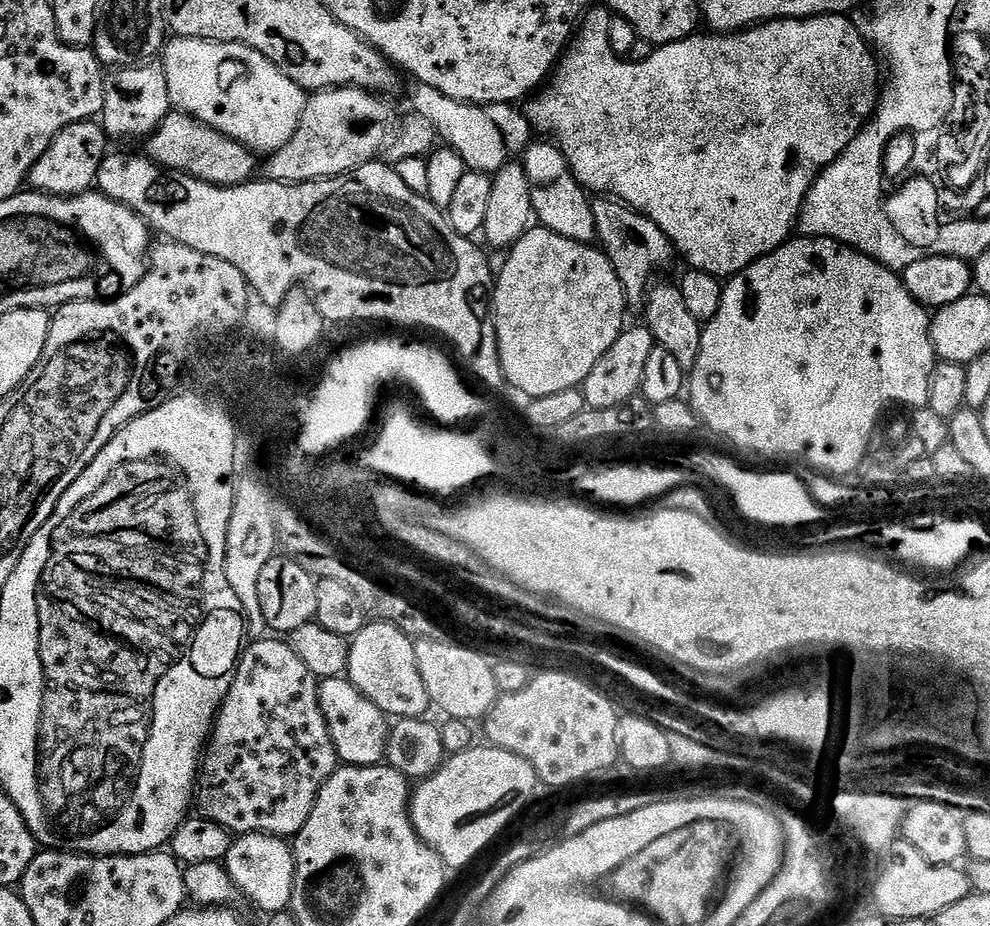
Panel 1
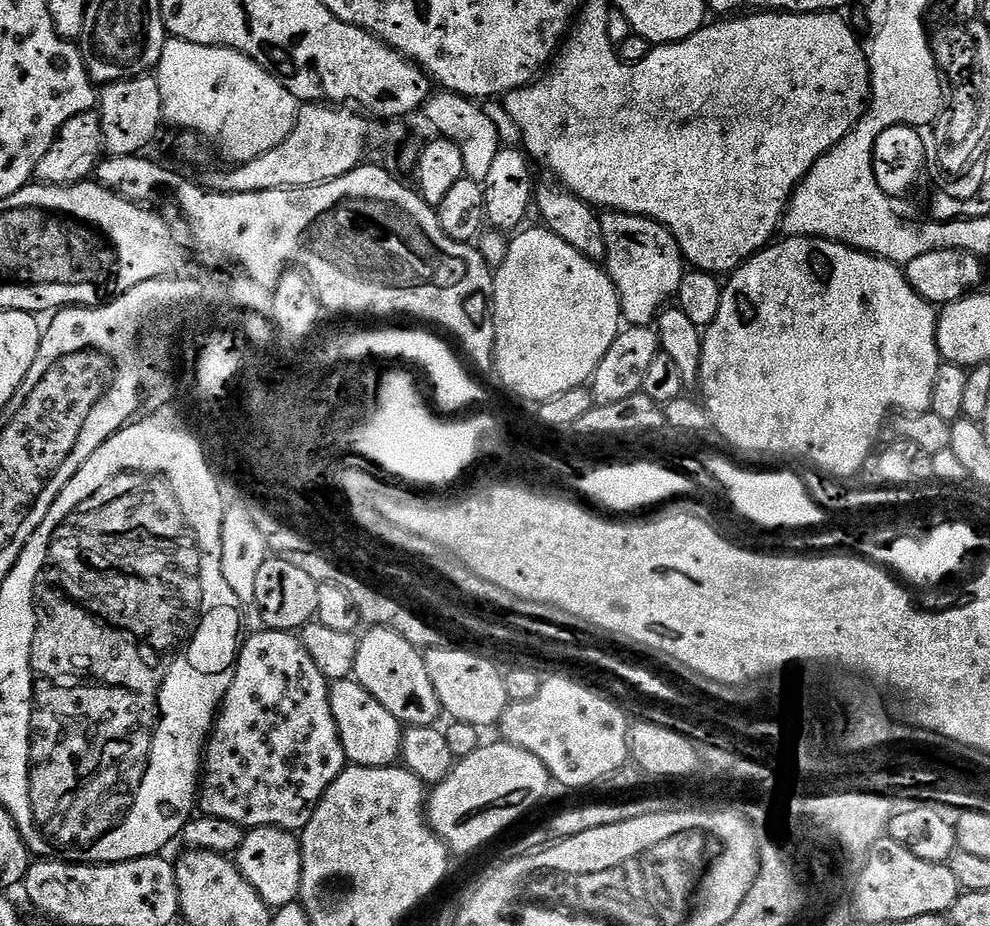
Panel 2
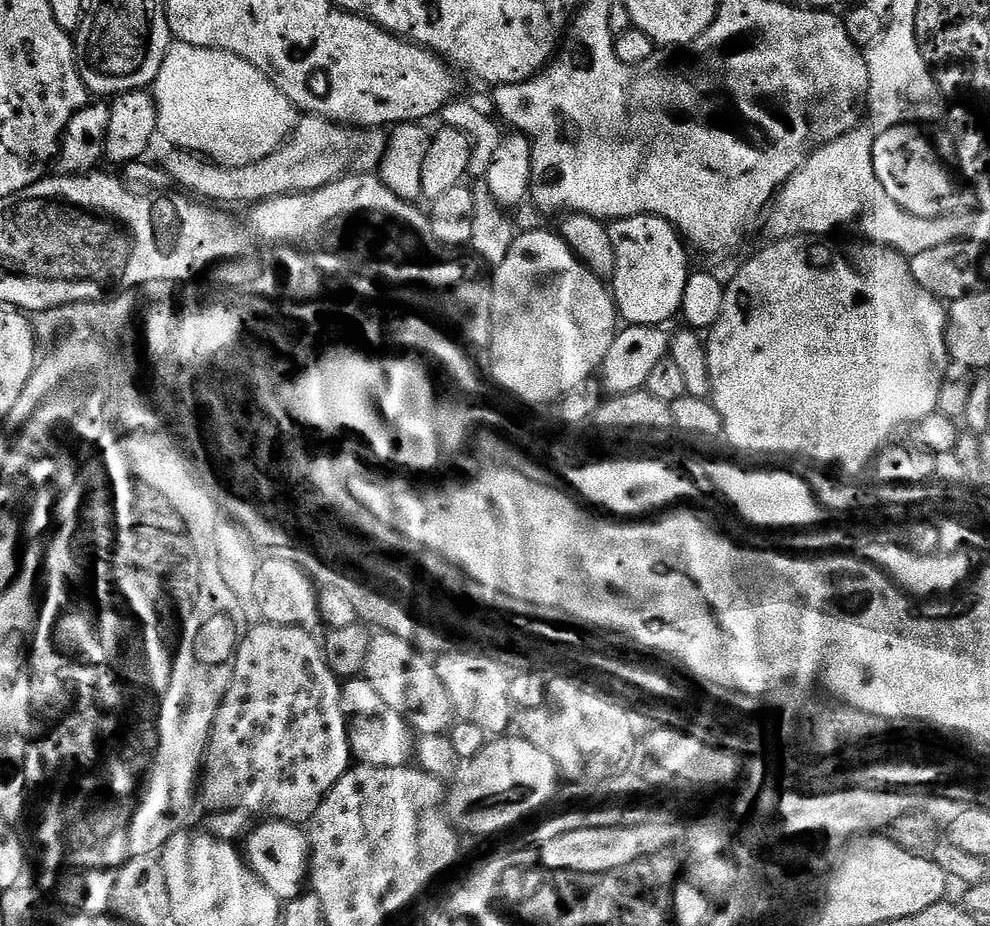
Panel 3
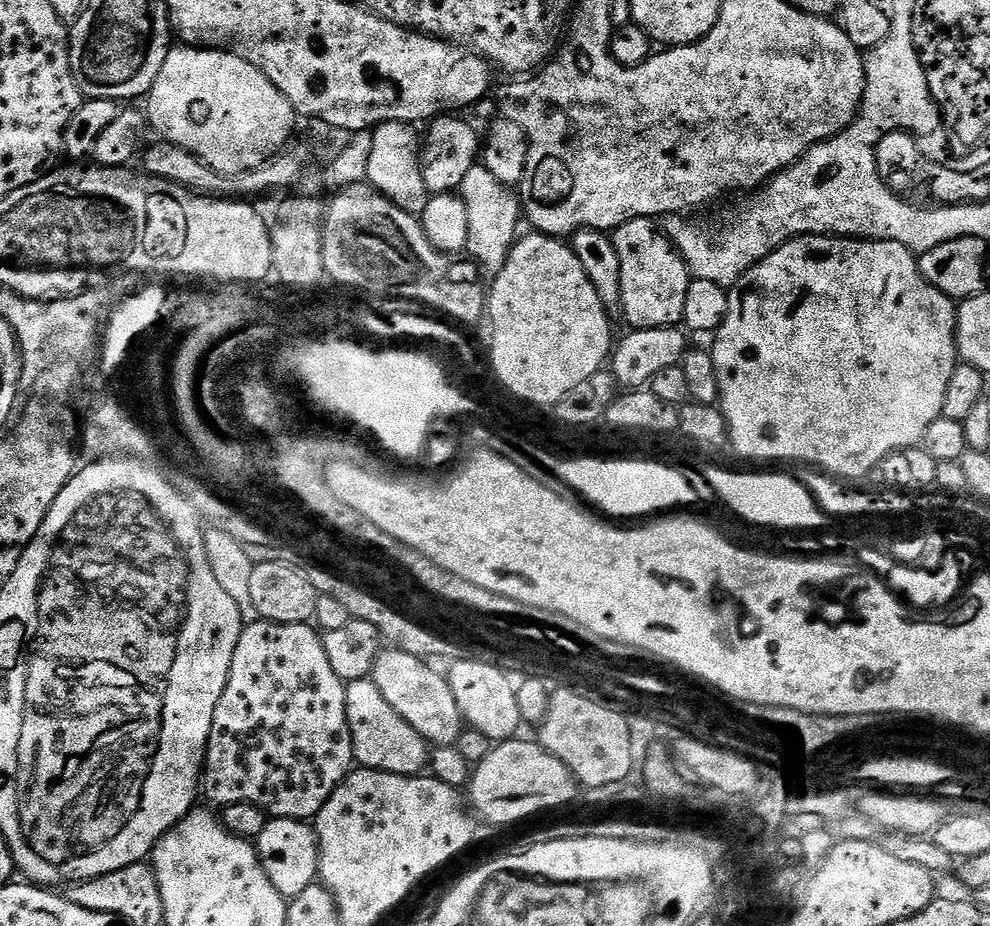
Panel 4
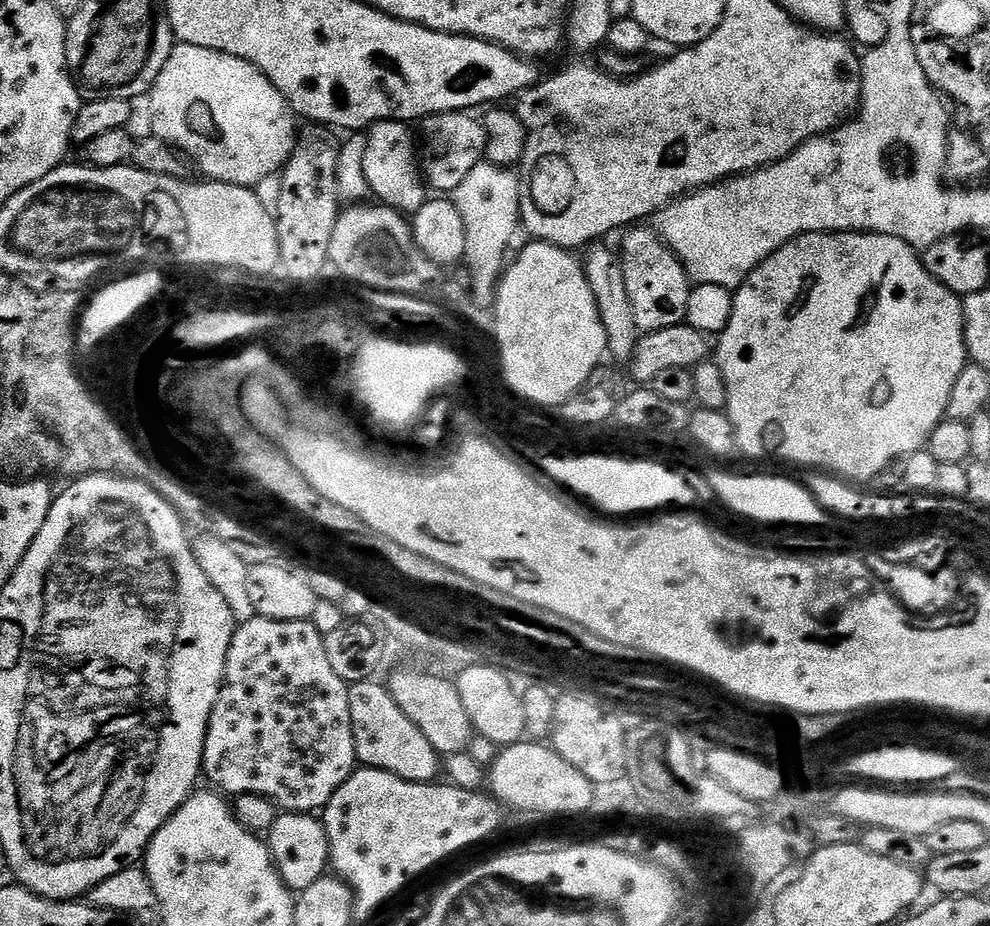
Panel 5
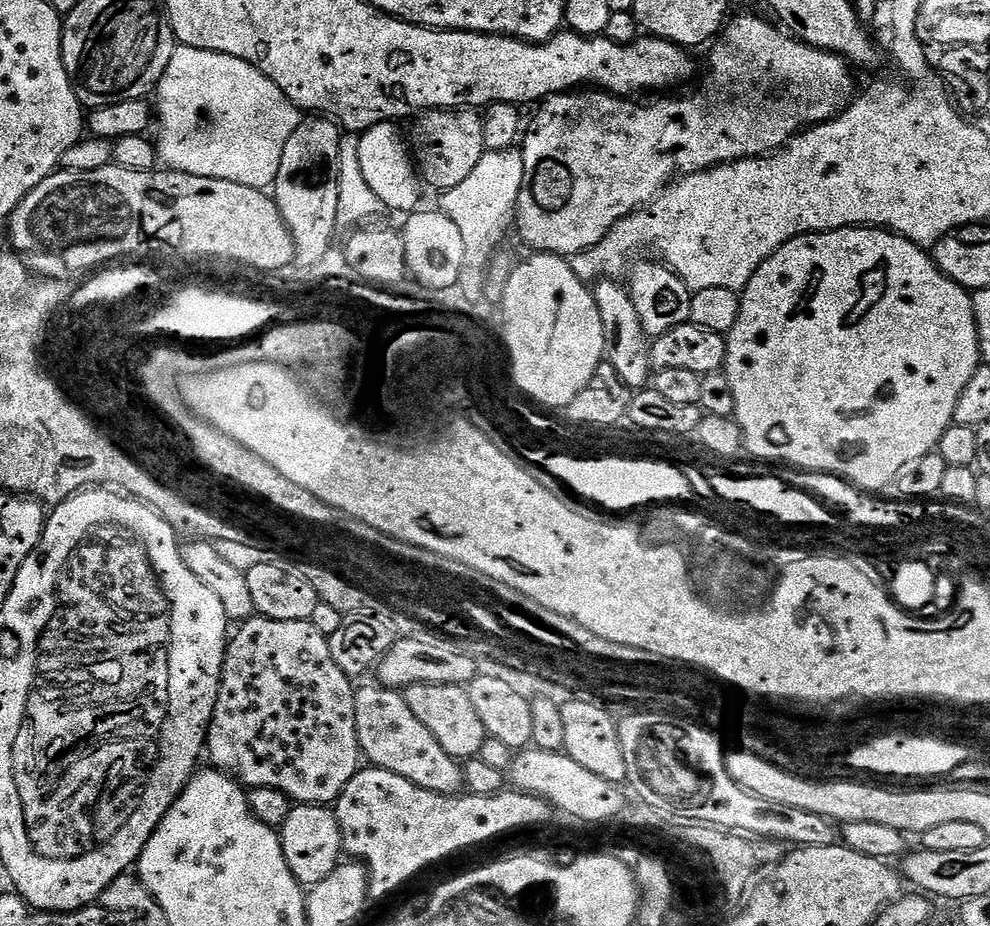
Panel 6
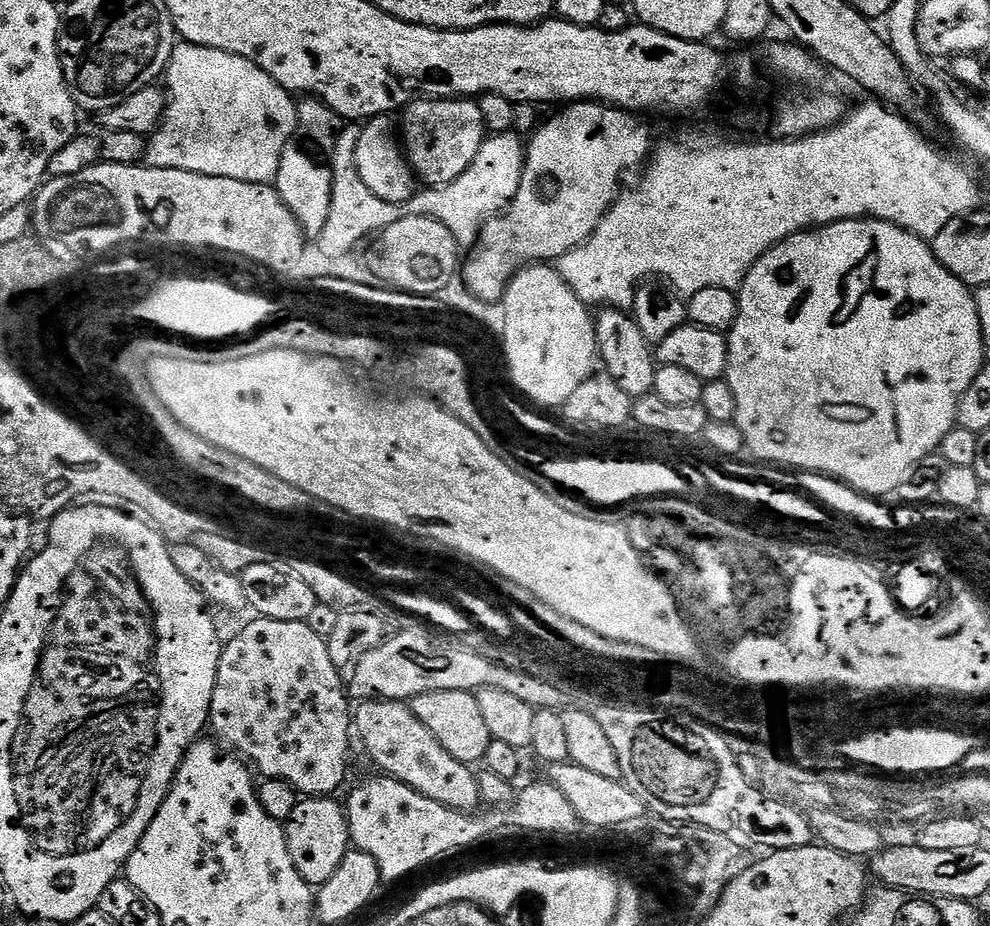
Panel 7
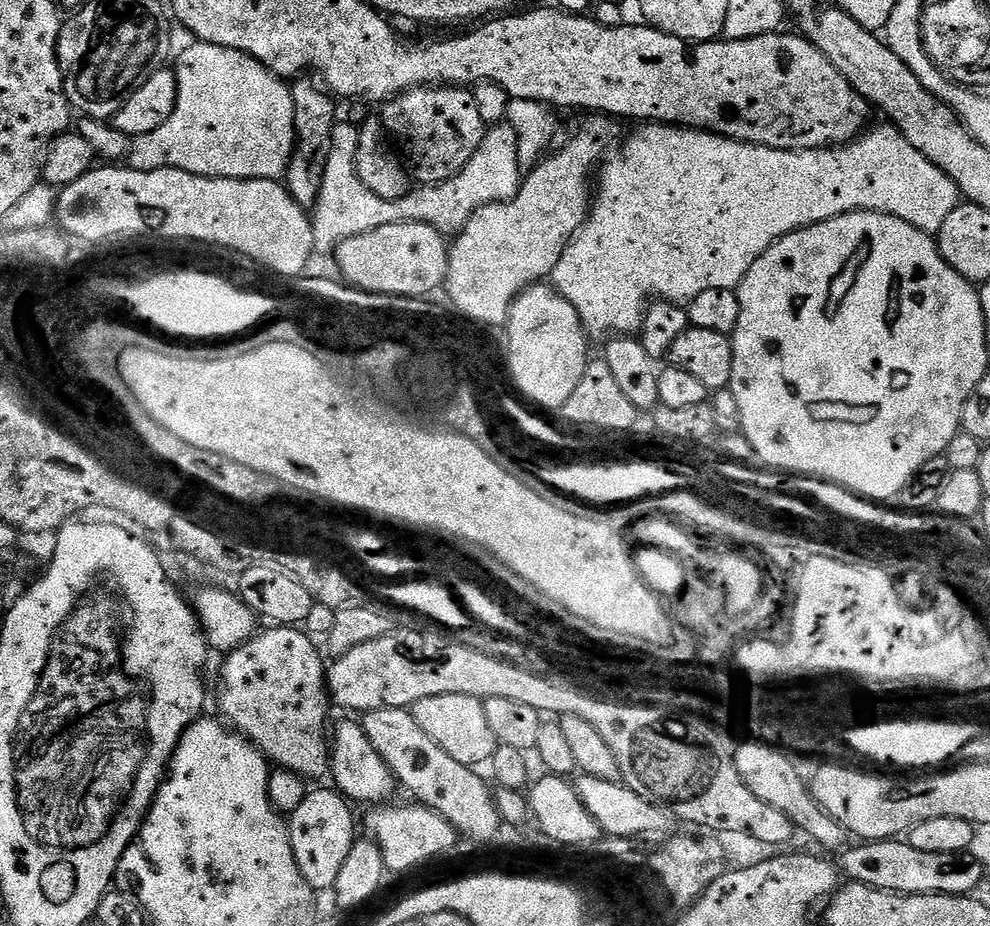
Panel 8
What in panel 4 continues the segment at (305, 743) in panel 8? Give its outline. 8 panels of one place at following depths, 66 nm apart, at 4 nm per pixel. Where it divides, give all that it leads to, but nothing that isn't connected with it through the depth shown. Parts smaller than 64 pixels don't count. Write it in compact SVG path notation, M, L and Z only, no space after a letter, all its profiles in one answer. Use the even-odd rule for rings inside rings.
M257 619L256 623L245 627L244 633L238 638L238 646L234 650L234 658L228 675L226 690L222 690L222 698L218 698L218 706L214 710L214 722L210 726L210 738L208 749L204 751L204 767L202 769L202 796L212 804L223 806L226 804L237 804L246 802L258 806L269 817L281 820L311 821L326 806L330 794L339 786L341 781L351 772L353 758L353 740L349 730L349 722L346 718L346 696L347 685L345 681L334 674L333 667L326 655L323 639L319 631L309 623L272 624L268 620Z

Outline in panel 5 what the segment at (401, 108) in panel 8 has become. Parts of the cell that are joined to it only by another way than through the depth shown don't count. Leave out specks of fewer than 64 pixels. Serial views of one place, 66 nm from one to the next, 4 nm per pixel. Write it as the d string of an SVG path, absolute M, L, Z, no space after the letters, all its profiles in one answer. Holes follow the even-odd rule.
M443 112L433 116L425 116L419 125L418 159L420 170L427 187L436 194L451 194L461 186L466 176L485 159L486 130L475 115L463 112Z

